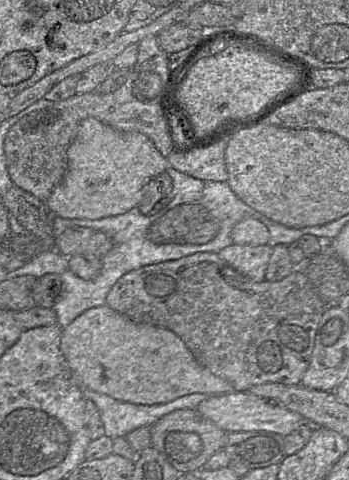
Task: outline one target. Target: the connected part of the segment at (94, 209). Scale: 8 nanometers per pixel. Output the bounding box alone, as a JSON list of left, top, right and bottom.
[45,117,169,220]

